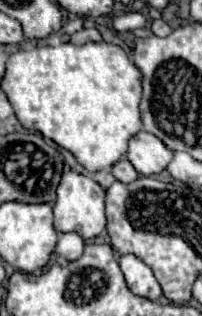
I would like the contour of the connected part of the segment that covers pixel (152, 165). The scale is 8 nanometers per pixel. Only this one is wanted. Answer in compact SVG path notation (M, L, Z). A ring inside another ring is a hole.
M140 130L128 146L128 160L142 176L160 174L172 160L172 150L156 136L146 130Z

